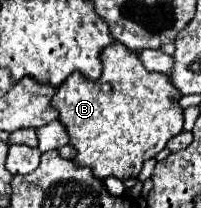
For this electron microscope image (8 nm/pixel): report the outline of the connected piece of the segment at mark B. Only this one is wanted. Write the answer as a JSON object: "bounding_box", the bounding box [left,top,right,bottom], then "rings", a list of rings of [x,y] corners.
{"bounding_box":[51,42,183,180],"rings":[[[121,42],[109,44],[109,48],[101,52],[101,60],[103,72],[99,80],[89,82],[81,72],[73,72],[57,88],[51,104],[59,110],[59,120],[71,136],[71,146],[77,150],[75,162],[79,166],[93,168],[93,174],[101,180],[107,176],[117,176],[119,180],[137,178],[143,162],[155,158],[165,148],[167,140],[183,130],[183,108],[177,104],[181,94],[177,94],[177,88],[169,82],[167,74],[145,70],[145,66],[137,62],[137,52],[125,48]]]}

